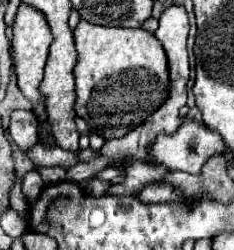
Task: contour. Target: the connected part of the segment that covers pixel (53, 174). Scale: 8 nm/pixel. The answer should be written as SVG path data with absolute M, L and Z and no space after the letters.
M34 165L34 168L40 173L45 185L55 184L65 180L66 170L60 168L60 166L44 168Z

